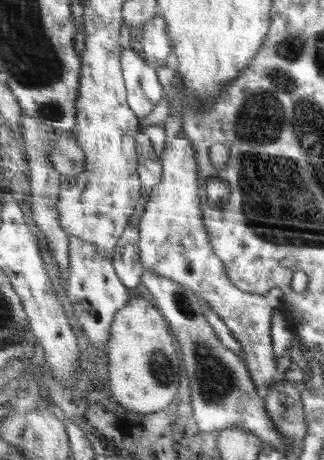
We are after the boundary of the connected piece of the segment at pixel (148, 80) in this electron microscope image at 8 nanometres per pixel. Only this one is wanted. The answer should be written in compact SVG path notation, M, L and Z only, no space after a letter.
M122 47L120 62L130 110L138 118L148 116L164 95L162 85L157 77L157 68L131 48Z

